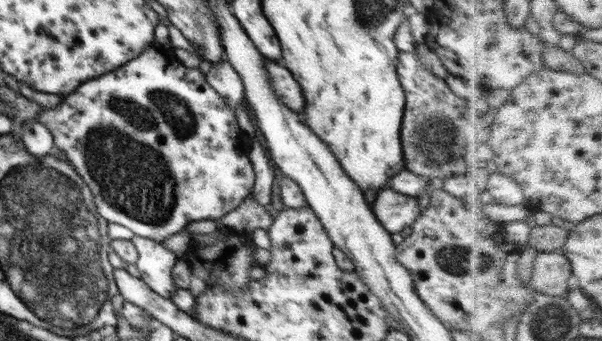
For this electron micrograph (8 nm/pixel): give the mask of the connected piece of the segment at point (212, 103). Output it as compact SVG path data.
M156 45L151 46L137 58L133 58L115 71L86 80L72 94L65 96L62 103L51 109L42 108L35 122L44 124L53 135L54 148L61 150L67 160L75 167L77 174L86 182L92 192L97 212L109 223L127 227L135 235L162 243L173 234L179 234L191 222L197 220L217 220L237 208L249 196L254 188L254 170L249 159L250 140L243 134L237 124L234 110L225 104L213 88L207 83L206 75L197 68L187 68L172 54Z

